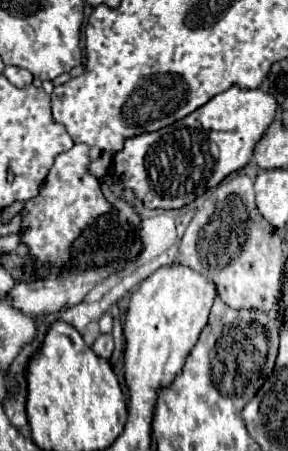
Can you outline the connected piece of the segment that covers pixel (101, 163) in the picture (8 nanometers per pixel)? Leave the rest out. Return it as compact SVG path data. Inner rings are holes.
M106 151L96 161L92 161L92 173L96 173L96 177L108 175L110 167L112 167L112 155L106 153Z

